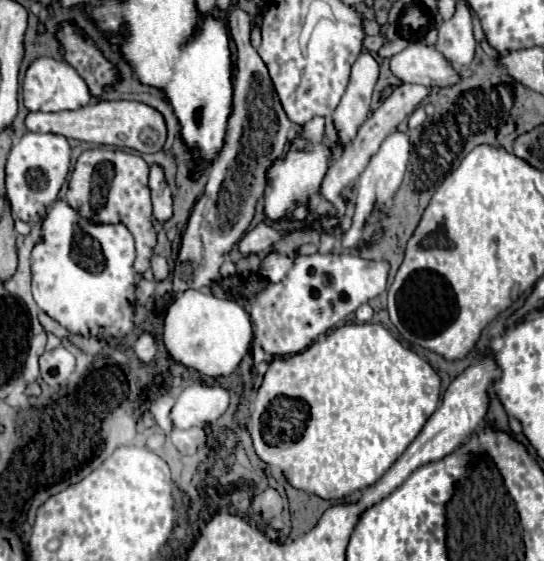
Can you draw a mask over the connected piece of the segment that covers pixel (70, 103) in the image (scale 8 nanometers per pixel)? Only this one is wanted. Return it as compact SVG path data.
M43 56L43 58L37 58L25 74L23 100L31 112L35 112L35 110L59 112L59 110L77 110L77 108L87 106L91 100L91 94L89 94L85 80L71 66L67 66L65 62L59 62L55 58Z

